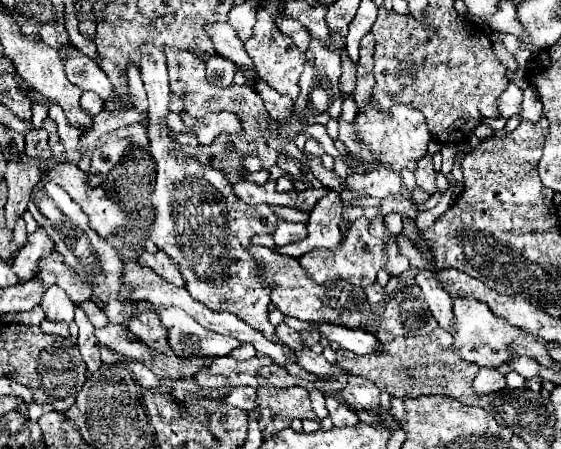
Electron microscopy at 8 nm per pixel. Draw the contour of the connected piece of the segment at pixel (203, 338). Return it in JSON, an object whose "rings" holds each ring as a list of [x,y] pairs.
{"rings":[[[152,306],[158,314],[162,324],[168,330],[168,344],[170,348],[180,356],[180,358],[192,358],[192,356],[228,356],[232,350],[236,350],[238,346],[242,346],[240,340],[230,338],[230,336],[222,336],[216,334],[212,330],[202,328],[194,318],[190,318],[184,310],[172,306],[172,308],[164,308],[164,306]]]}

